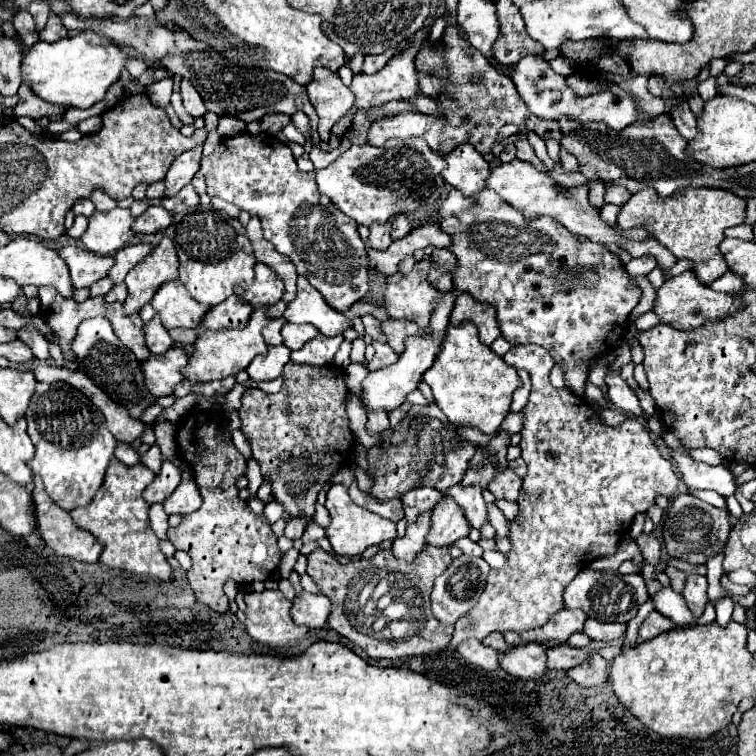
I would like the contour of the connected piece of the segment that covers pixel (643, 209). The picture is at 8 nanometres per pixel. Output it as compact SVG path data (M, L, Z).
M644 188L620 208L620 228L634 228L644 224L654 238L664 244L676 258L688 258L694 262L694 272L700 282L710 284L728 272L724 254L718 250L724 240L724 230L742 224L746 218L746 200L726 192L722 188L682 188L672 196L662 198L656 190Z

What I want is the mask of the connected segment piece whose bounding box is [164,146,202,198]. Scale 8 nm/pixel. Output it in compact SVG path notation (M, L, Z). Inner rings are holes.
M196 146L184 154L180 154L180 158L172 164L172 168L168 170L164 182L166 182L166 190L164 190L164 198L172 198L176 196L186 184L190 184L190 180L194 178L194 174L200 168L200 158L202 158L202 146Z

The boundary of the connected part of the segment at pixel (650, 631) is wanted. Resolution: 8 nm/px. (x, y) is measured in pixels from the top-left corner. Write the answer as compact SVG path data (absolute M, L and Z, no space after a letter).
M650 612L648 614L648 618L644 620L644 624L640 626L640 642L644 642L644 640L650 640L650 638L654 638L654 636L658 636L658 634L662 634L662 632L668 632L668 630L674 630L676 628L676 624L672 622L672 620L668 620L666 616L662 616L660 612Z

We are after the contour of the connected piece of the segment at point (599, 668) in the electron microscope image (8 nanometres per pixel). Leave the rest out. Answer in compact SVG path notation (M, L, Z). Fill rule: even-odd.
M596 652L588 662L570 668L566 674L584 688L602 688L608 682L608 662Z

